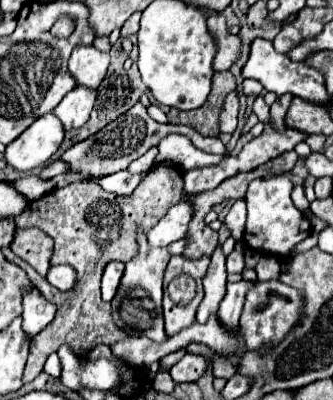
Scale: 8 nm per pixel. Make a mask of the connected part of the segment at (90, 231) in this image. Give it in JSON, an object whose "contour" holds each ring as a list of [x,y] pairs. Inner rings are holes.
{"contour":[[[156,166],[128,196],[106,192],[96,182],[72,182],[64,188],[52,190],[40,200],[34,200],[28,210],[16,218],[18,228],[40,228],[54,240],[52,264],[68,264],[76,270],[76,284],[72,290],[56,290],[44,296],[46,300],[56,304],[56,318],[32,338],[28,362],[22,376],[24,384],[32,382],[42,372],[48,354],[56,352],[60,344],[70,344],[74,352],[78,352],[94,344],[114,346],[116,342],[126,338],[124,332],[118,334],[118,328],[112,320],[112,304],[102,302],[100,296],[100,278],[104,266],[112,260],[132,260],[138,254],[138,232],[148,234],[148,230],[158,224],[168,208],[178,204],[182,196],[182,170],[178,166]]]}

